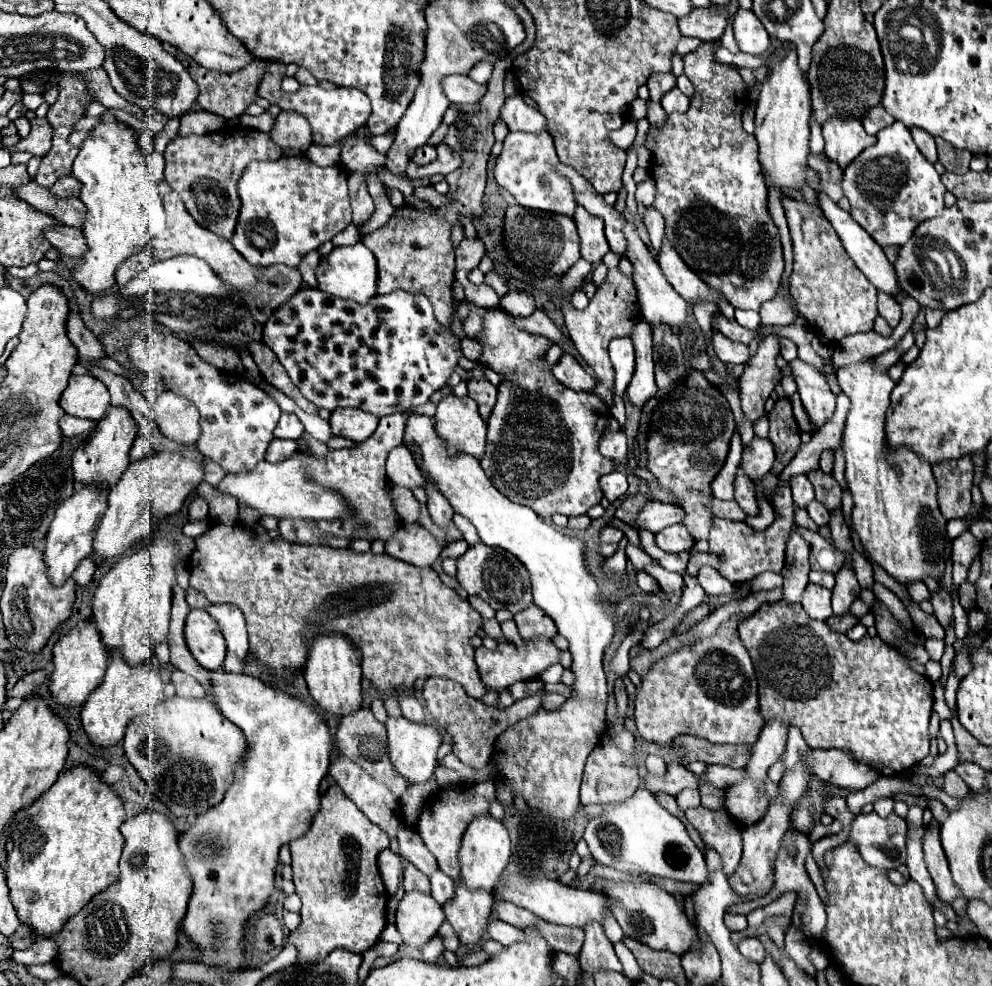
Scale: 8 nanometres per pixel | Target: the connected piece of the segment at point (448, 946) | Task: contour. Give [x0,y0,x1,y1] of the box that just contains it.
[439,922,461,952]

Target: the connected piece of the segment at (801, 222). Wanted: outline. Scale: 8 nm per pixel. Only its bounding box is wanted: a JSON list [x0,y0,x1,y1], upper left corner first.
[783,196,877,342]

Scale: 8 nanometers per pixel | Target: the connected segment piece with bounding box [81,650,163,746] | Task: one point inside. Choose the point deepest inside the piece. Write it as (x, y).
(126, 690)

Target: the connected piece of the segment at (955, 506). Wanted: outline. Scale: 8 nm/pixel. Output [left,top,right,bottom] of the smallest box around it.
[933,456,973,520]

